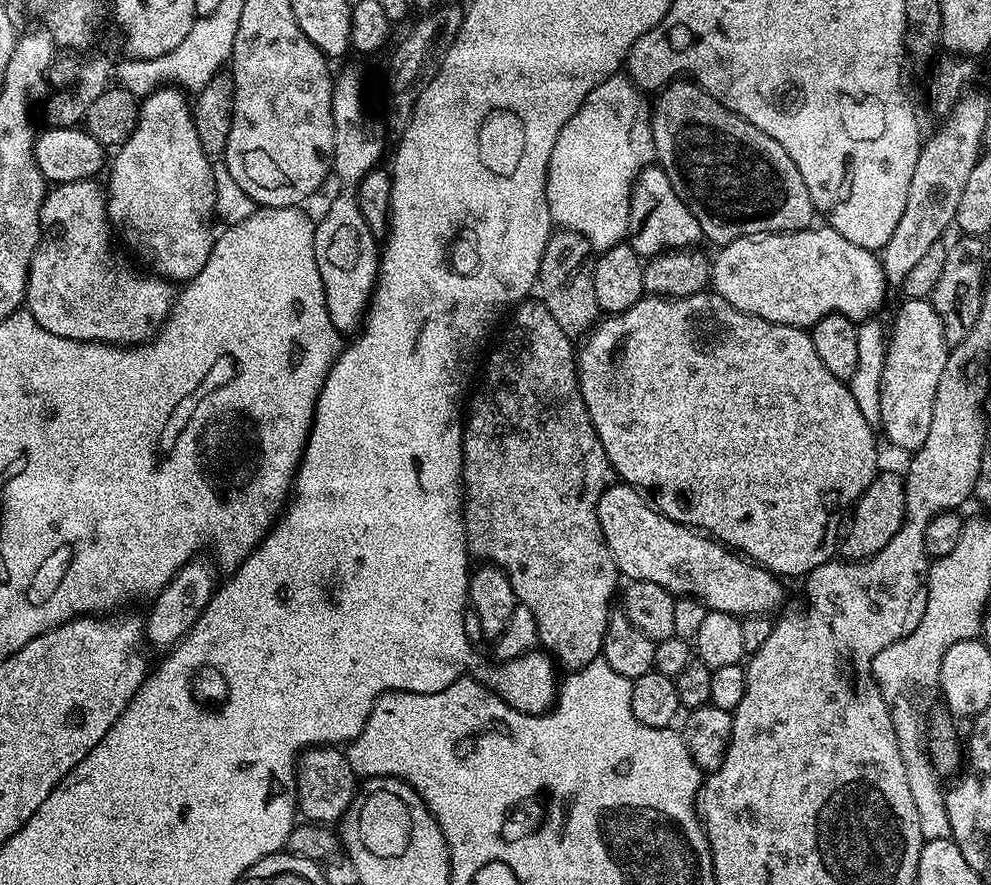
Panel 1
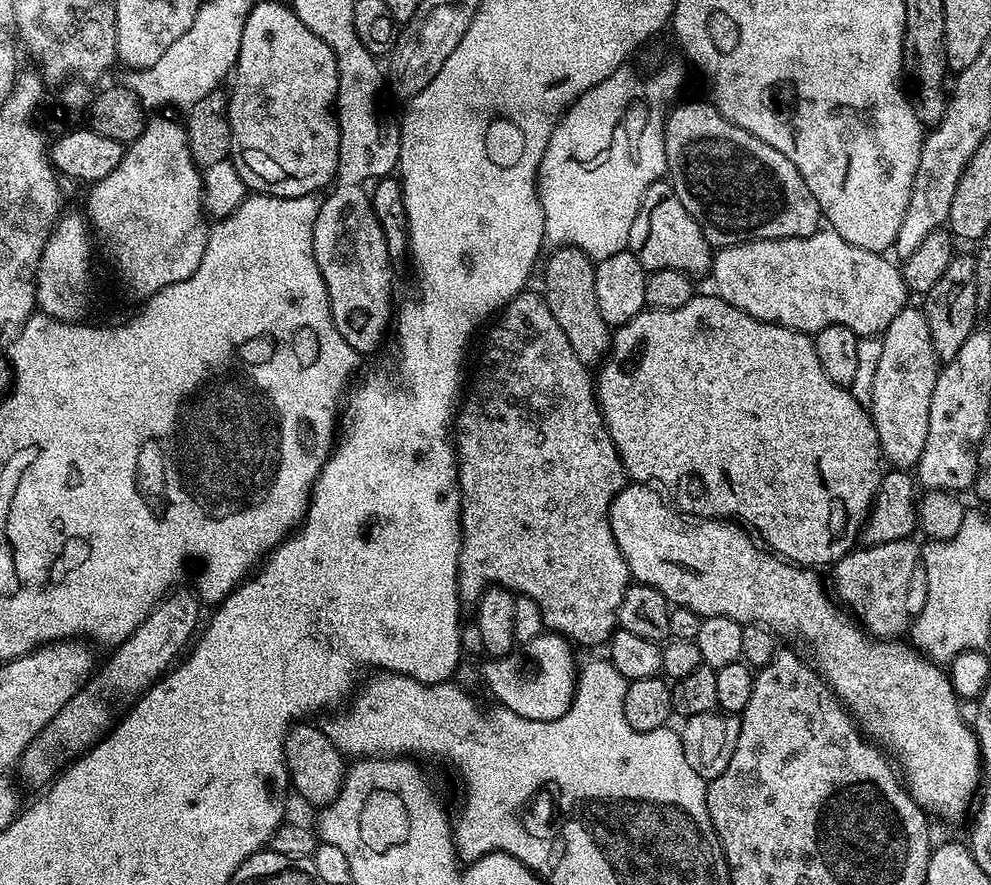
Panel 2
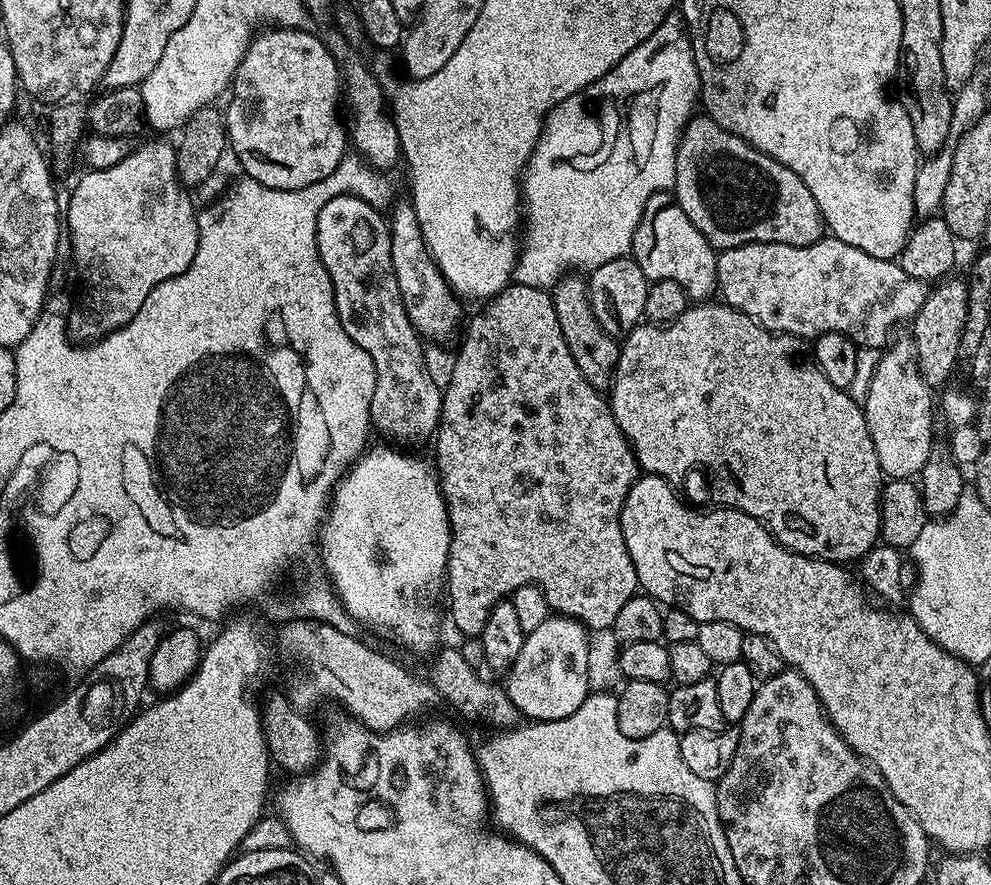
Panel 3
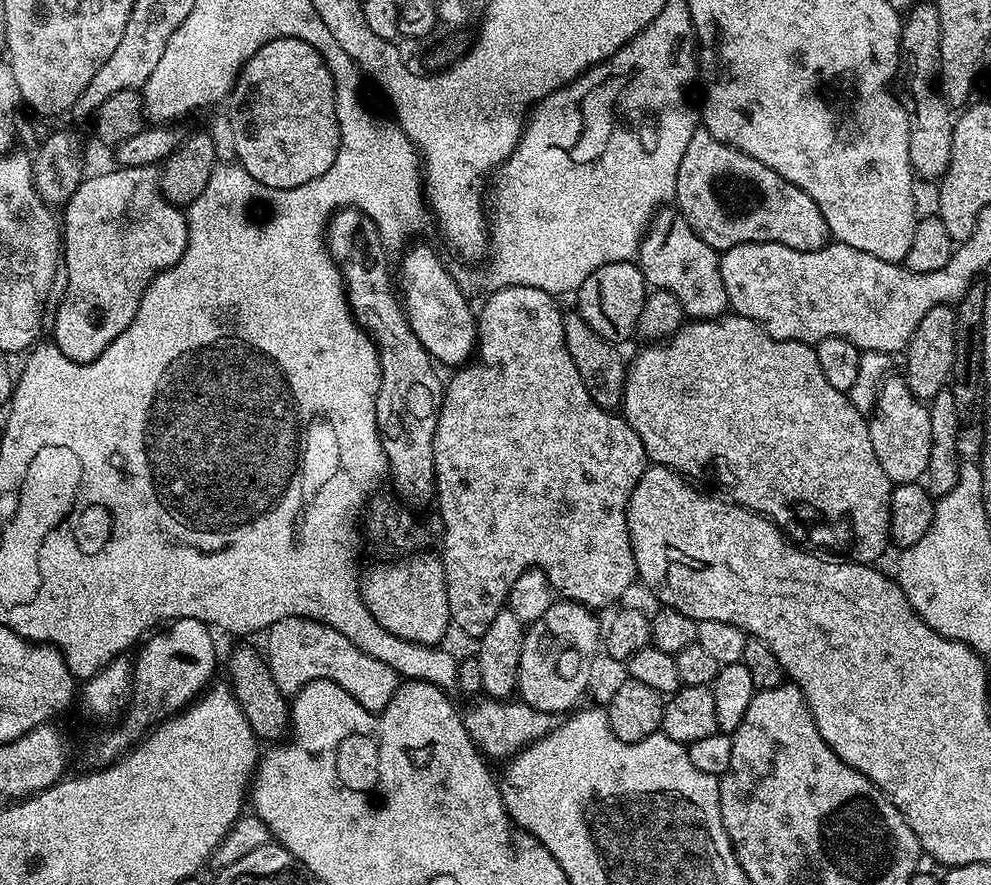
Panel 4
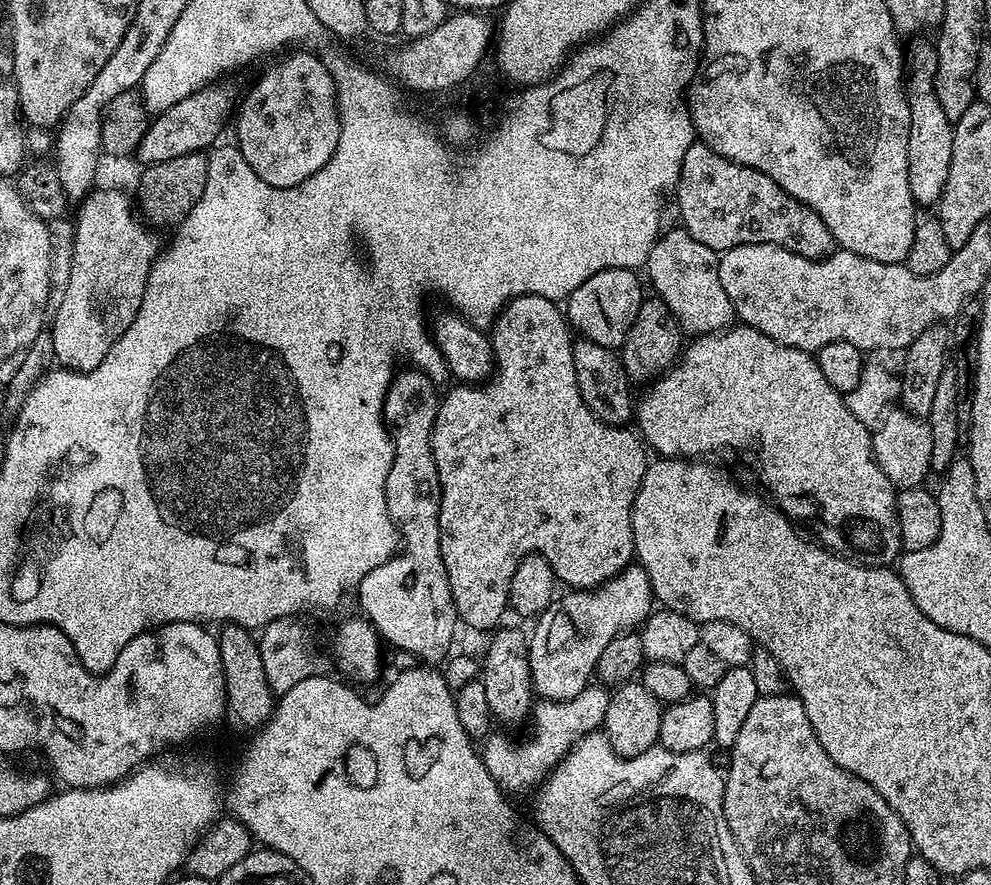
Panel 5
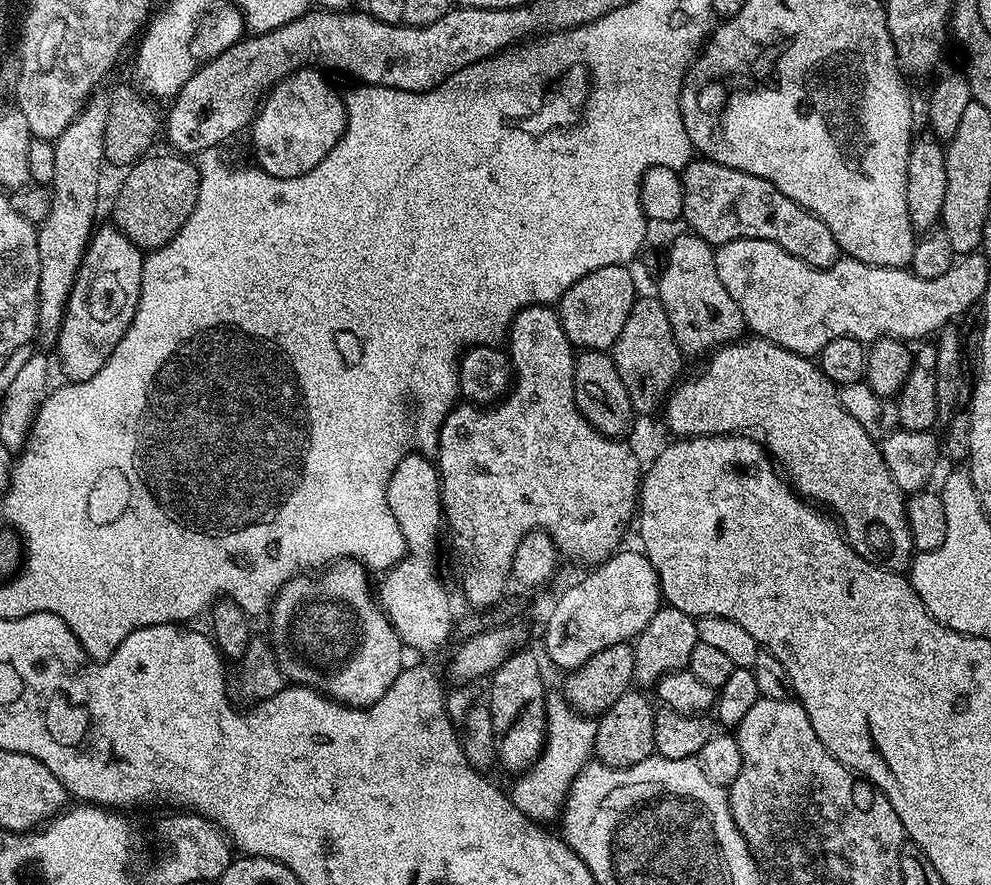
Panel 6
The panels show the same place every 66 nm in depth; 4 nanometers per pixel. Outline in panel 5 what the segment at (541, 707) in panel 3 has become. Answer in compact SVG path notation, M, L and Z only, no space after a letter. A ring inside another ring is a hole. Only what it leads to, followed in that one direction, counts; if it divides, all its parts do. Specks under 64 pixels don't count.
M638 564L624 568L614 578L593 589L577 589L566 592L562 598L557 597L549 604L535 621L535 628L530 632L528 661L531 666L533 691L543 699L569 700L576 697L582 689L589 685L590 674L595 673L599 665L602 651L614 637L639 627L652 611L654 597L649 576Z

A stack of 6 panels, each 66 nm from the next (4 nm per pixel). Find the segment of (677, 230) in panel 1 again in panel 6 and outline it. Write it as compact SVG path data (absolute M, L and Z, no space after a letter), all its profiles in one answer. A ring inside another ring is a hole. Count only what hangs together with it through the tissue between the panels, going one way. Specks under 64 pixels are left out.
M695 234L687 235L678 237L668 248L664 269L660 272L658 299L670 318L681 353L685 357L703 357L741 339L745 335L746 325L742 310L738 310L738 302L730 298L726 286L722 286L722 278L718 278L713 245Z

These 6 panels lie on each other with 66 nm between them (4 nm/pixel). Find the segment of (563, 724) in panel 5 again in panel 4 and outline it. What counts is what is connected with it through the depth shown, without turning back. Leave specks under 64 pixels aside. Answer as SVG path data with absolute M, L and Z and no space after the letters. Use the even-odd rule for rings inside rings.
M480 698L462 712L464 725L470 738L489 761L507 762L517 756L523 748L547 736L554 727L554 716L534 709L519 699L493 700Z

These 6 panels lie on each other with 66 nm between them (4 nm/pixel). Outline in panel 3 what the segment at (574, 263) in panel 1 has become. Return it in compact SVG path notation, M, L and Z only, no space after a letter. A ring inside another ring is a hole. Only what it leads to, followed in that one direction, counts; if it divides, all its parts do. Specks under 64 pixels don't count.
M580 274L565 275L551 289L551 293L554 314L558 314L558 326L562 326L562 338L570 350L570 358L578 362L578 370L582 370L582 378L586 378L590 386L594 386L601 394L607 393L616 373L620 344L617 337L606 334L606 330L602 330L598 323L598 318L594 318L594 310L588 297L587 279Z

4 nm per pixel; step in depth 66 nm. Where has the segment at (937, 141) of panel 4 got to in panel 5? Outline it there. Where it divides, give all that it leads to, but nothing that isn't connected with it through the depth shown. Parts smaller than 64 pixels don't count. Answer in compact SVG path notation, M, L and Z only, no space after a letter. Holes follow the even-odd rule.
M912 38L906 44L907 76L904 80L904 97L910 106L910 138L906 142L906 178L910 178L910 194L917 205L935 205L944 193L946 178L950 178L950 154L954 154L954 138L952 137L953 121L946 118L938 96L934 94L934 74L938 70L938 54L936 45L931 39Z

